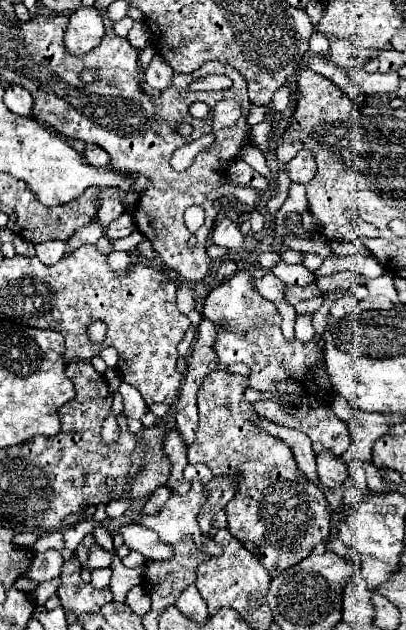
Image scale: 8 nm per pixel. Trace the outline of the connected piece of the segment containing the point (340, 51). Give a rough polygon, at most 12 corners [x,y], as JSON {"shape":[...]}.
{"shape":[[331,41],[329,59],[339,67],[363,67],[377,51]]}

